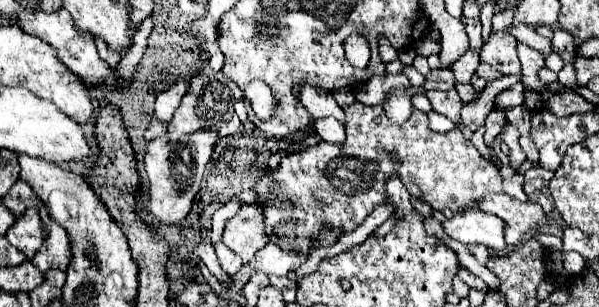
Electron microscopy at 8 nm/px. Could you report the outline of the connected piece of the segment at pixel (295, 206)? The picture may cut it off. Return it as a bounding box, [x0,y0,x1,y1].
[246,102,528,252]

